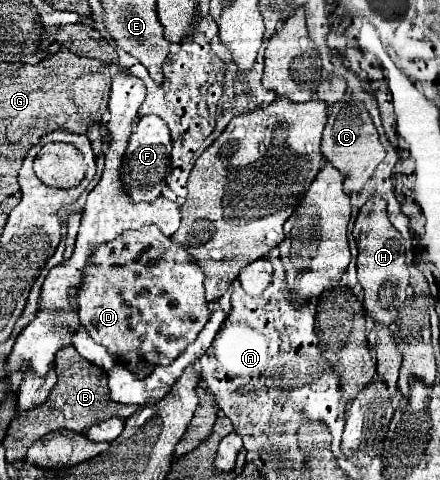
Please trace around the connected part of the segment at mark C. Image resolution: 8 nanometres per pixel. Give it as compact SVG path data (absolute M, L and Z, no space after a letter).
M346 100L336 102L328 108L328 124L322 134L322 156L328 164L332 164L338 172L344 174L344 188L348 194L358 194L362 186L370 180L376 166L386 156L384 146L378 140L378 132L364 108L362 102Z

